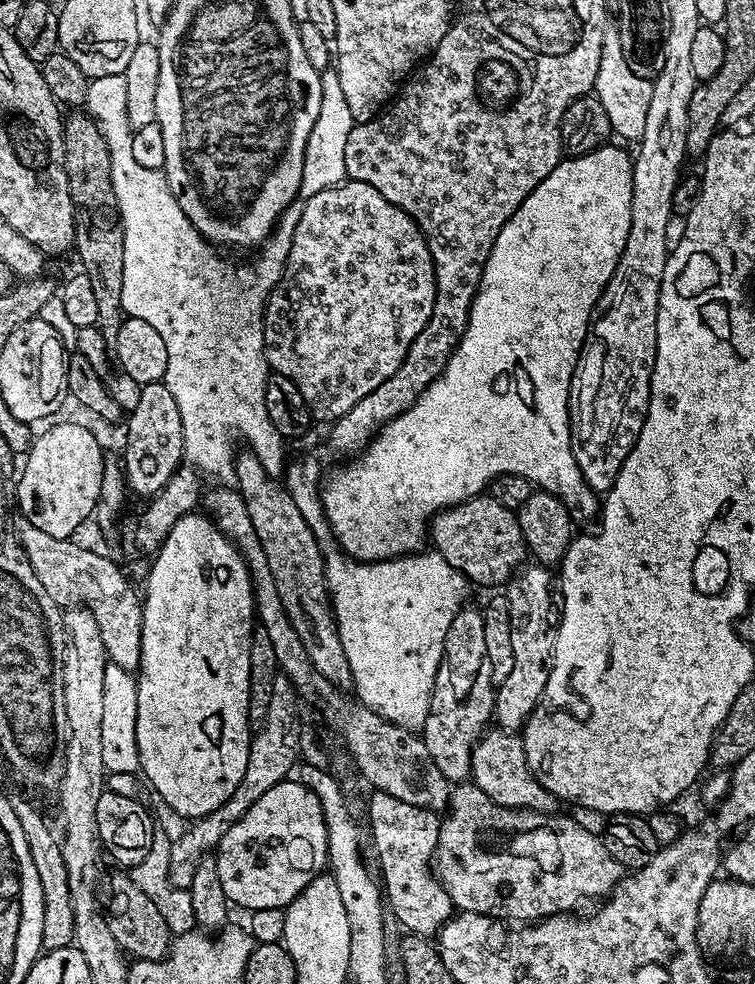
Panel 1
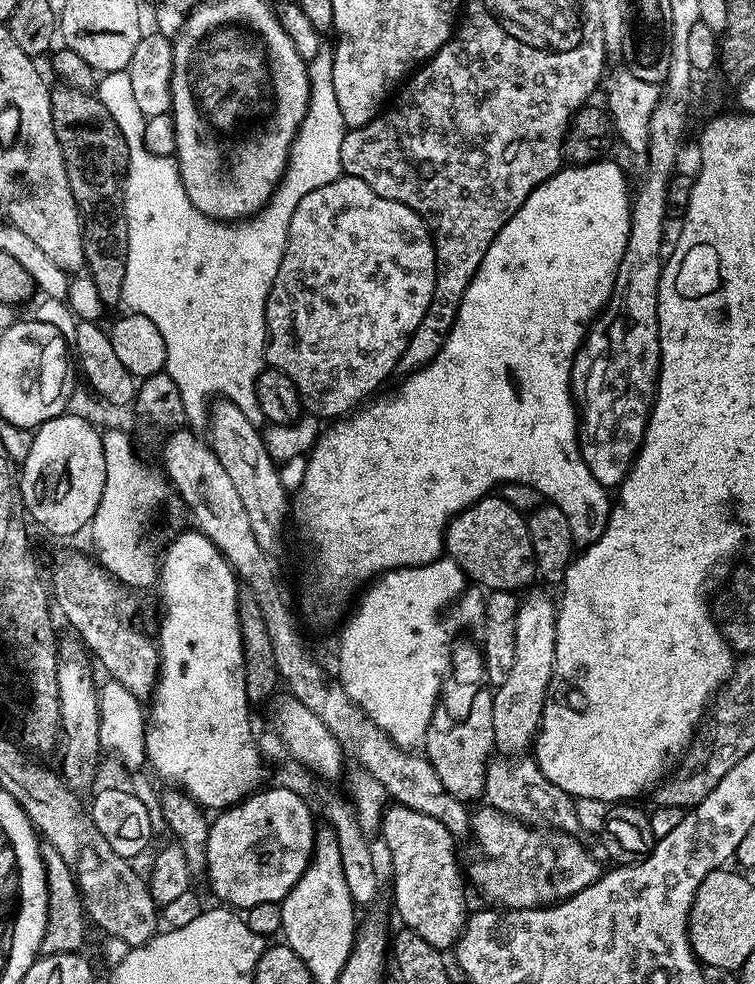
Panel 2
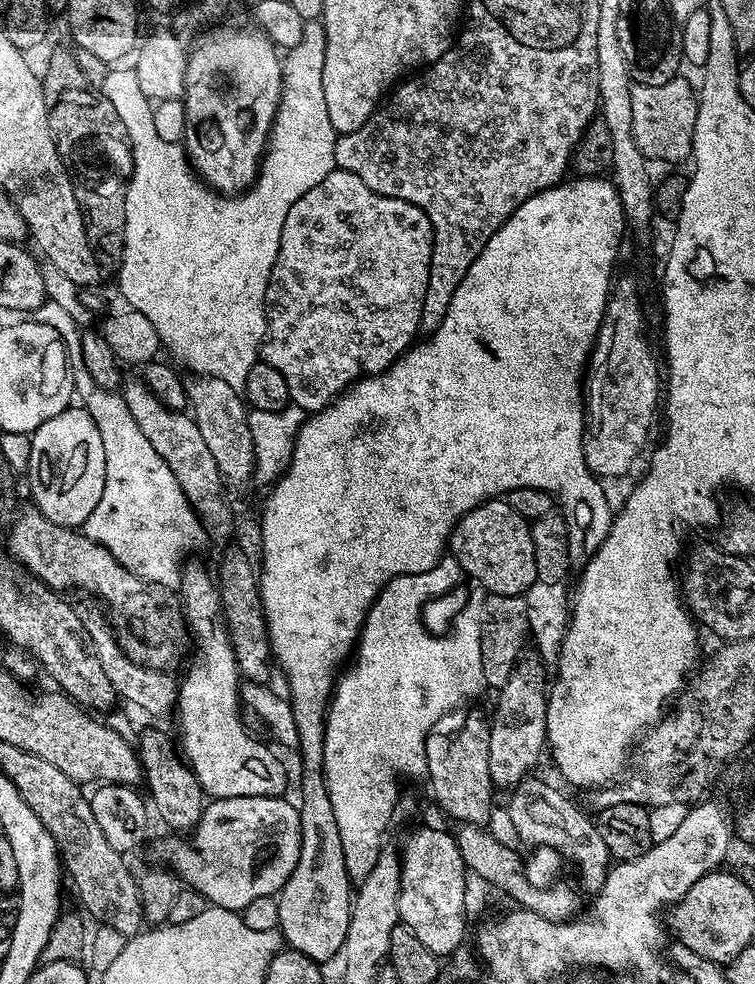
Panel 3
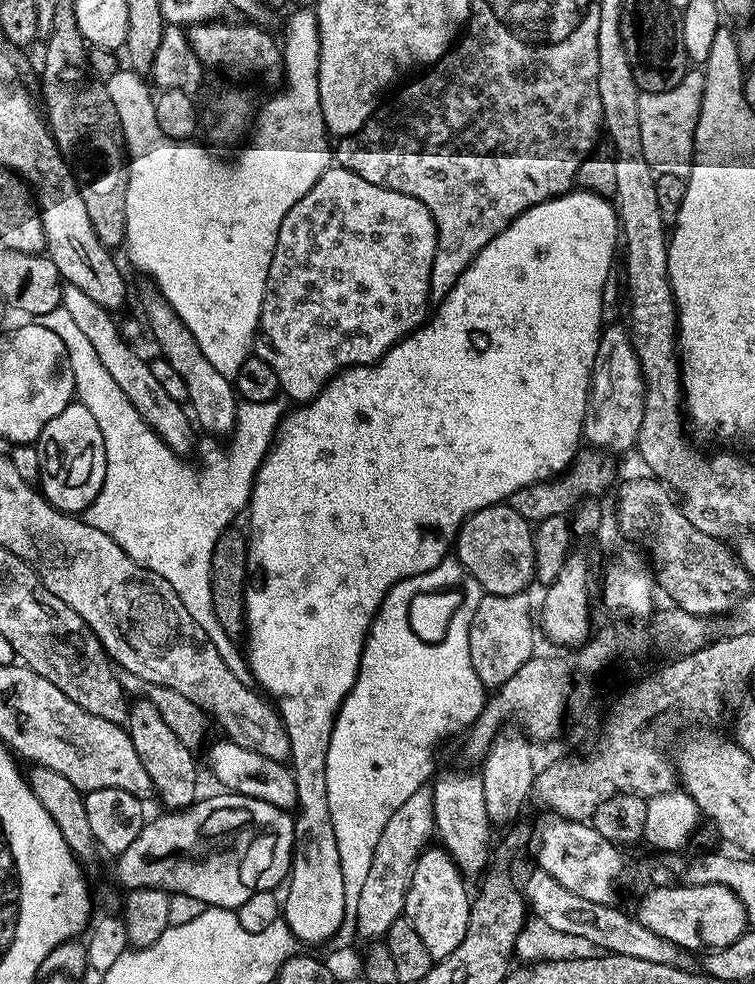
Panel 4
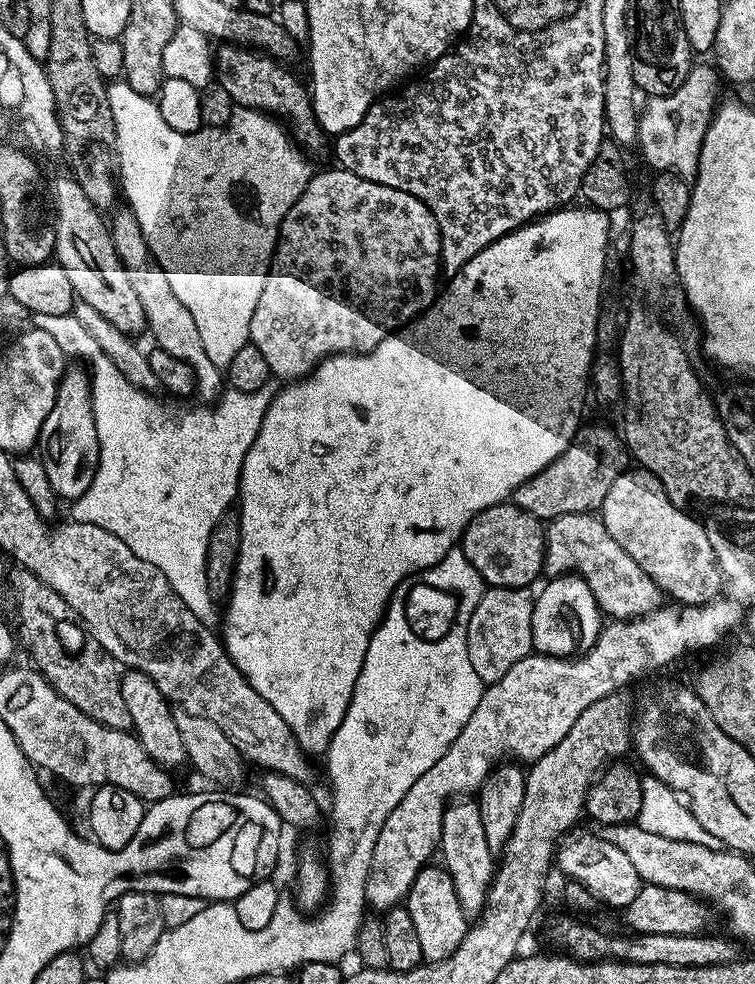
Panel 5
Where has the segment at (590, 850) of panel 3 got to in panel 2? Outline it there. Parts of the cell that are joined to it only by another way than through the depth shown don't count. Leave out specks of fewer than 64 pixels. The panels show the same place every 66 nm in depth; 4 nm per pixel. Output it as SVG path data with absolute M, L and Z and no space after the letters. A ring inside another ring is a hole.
M532 758L489 759L483 799L487 807L497 808L504 816L512 816L534 828L547 828L569 834L579 833L580 816L576 813L577 801L566 790L554 786L541 774Z

